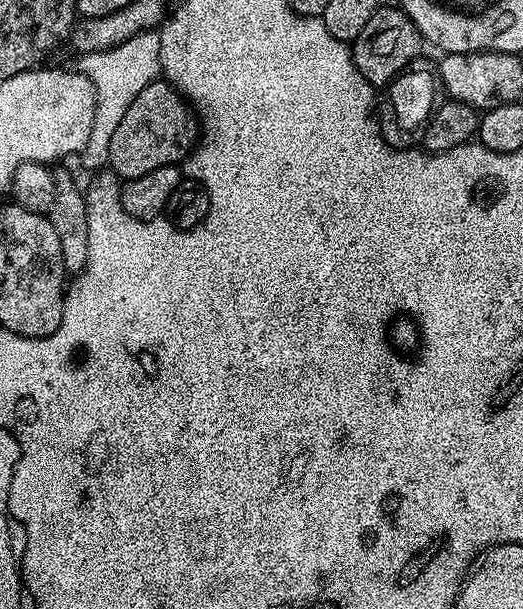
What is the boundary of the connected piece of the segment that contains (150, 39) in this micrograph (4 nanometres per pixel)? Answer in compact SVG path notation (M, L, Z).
M146 31L127 39L127 43L119 43L110 49L86 53L80 58L79 72L87 75L95 87L97 96L97 114L91 127L91 139L85 144L79 160L92 171L101 171L109 165L111 155L111 139L119 128L123 115L127 115L127 107L135 103L139 91L152 81L162 76L161 56L159 55L160 32Z

